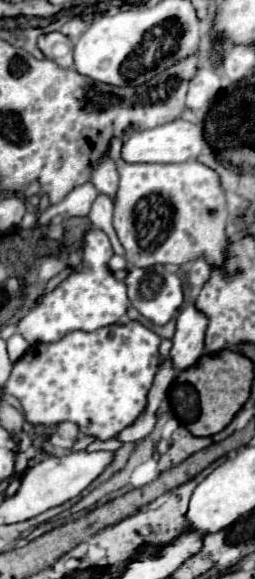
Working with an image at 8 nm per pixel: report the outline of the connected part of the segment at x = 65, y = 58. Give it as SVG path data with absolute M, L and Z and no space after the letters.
M58 31L42 35L38 39L38 49L48 59L58 63L60 67L72 67L72 41L70 41L70 37L62 35Z

